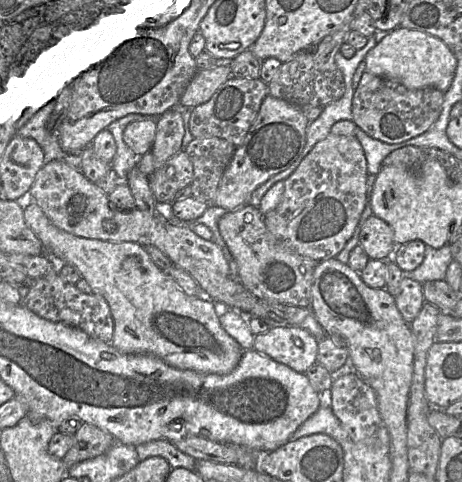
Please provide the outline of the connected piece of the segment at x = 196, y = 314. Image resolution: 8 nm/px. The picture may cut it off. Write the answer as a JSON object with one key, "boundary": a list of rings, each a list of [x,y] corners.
{"boundary":[[[31,199],[24,202],[24,218],[59,264],[75,266],[94,294],[103,297],[114,320],[112,346],[125,354],[149,354],[180,370],[201,374],[231,373],[245,352],[221,326],[221,308],[206,296],[186,294],[159,269],[135,242],[87,239],[56,227]]]}

